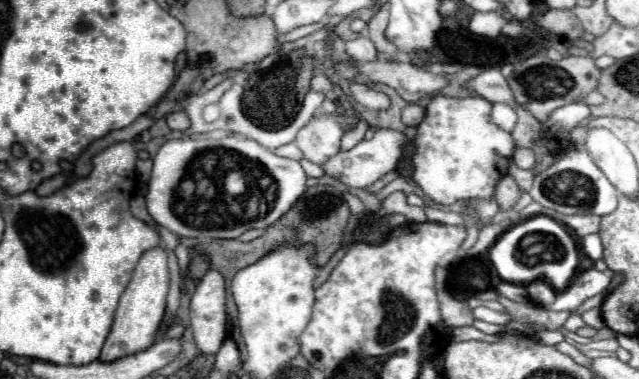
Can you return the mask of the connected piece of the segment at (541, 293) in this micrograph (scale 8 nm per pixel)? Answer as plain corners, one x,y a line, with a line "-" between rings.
536,279
536,281
528,283
526,285
526,291
528,291
530,301
534,301
540,307
548,307
550,303
556,301
556,295
558,295
544,279

